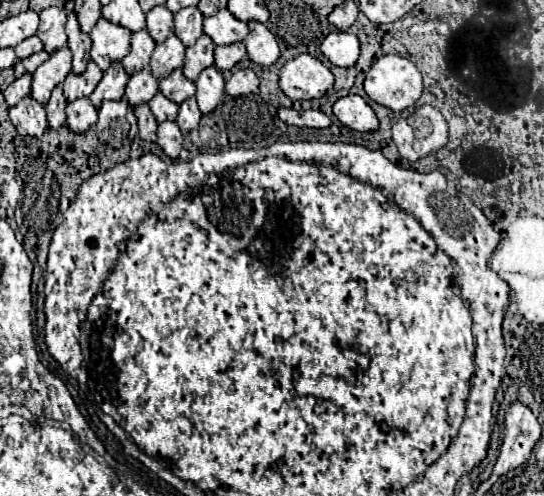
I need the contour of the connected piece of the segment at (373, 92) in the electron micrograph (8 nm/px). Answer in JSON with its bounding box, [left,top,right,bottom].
[365,55,421,113]

